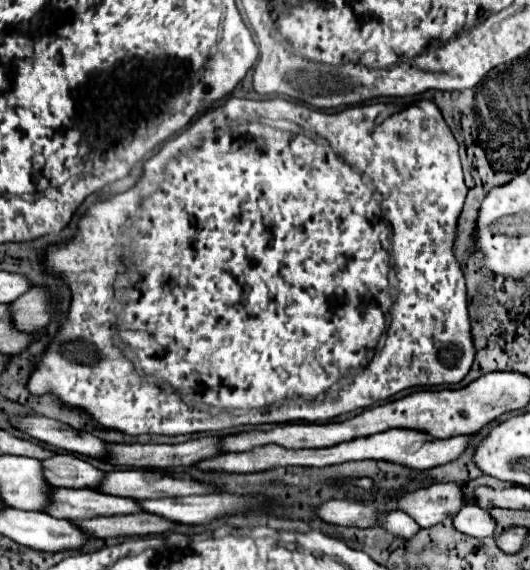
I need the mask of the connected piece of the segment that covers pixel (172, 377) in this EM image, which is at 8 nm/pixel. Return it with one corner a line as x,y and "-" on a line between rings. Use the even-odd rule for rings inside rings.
230,96
230,97
229,97
229,99
231,99
231,100
228,100
228,101
226,101
226,102
225,102
225,103
224,103
224,104
223,104
223,105
222,105
222,104
218,104
218,105
217,105
217,106
215,106
215,107
213,107
213,108
212,108
212,109
210,109
210,110
209,110
209,111
207,111
207,112
205,112
205,113
204,113
204,114
202,114
202,115
201,115
201,116
200,116
200,117
199,117
199,118
198,118
198,119
197,119
197,120
196,120
196,121
194,121
194,122
193,122
193,123
192,123
192,124
191,124
191,125
189,125
189,127
188,127
188,128
187,128
187,129
186,129
186,130
185,130
185,132
183,132
183,134
179,134
179,136
177,136
177,138
173,138
173,140
169,140
169,142
167,142
167,148
163,148
163,150
161,150
161,152
159,152
159,154
157,154
157,158
151,158
151,160
149,160
149,162
147,162
147,168
145,168
145,176
143,176
143,178
141,178
141,182
139,182
139,184
137,184
137,186
135,186
135,188
131,188
131,190
128,190
128,191
126,191
126,192
123,192
123,193
120,193
120,194
117,194
117,195
115,195
115,196
114,196
114,197
112,197
112,198
111,198
111,200
107,200
107,202
99,202
99,204
95,204
95,206
93,206
93,208
91,208
91,210
89,210
89,212
87,212
87,214
85,214
85,216
83,216
83,220
81,220
81,222
79,222
79,232
77,232
77,236
75,236
75,238
71,238
71,240
67,240
67,242
65,242
65,244
61,244
61,246
51,246
51,248
49,248
49,252
47,252
47,256
45,256
45,260
47,260
47,266
51,266
51,268
53,268
53,272
57,272
57,274
61,274
61,276
63,276
63,278
65,278
65,280
67,280
67,284
69,284
69,286
71,286
71,290
73,290
73,302
71,302
71,308
69,308
69,314
67,314
67,316
65,316
65,318
63,318
63,328
61,328
61,330
59,330
59,334
57,334
57,336
55,336
55,338
53,338
53,342
51,342
51,344
49,344
49,348
47,348
47,352
45,352
45,356
43,356
43,358
41,358
41,362
39,362
39,368
37,368
37,370
35,370
35,374
31,374
31,380
29,380
29,390
31,390
31,394
37,394
37,396
39,396
39,394
45,394
45,392
53,392
53,394
57,394
57,396
59,396
59,398
61,398
61,400
63,400
63,402
65,402
65,404
69,404
69,406
79,406
79,408
85,408
85,410
87,410
87,412
89,412
89,414
91,414
91,416
93,416
93,418
95,418
95,420
97,420
97,422
99,422
99,424
101,424
101,426
105,426
105,428
113,428
113,430
121,430
121,432
125,432
125,434
131,434
131,436
139,436
139,434
167,434
167,436
177,436
177,434
187,434
187,432
211,432
211,430
227,430
227,428
235,428
235,426
241,426
241,424
263,424
263,422
281,422
281,424
283,424
283,422
291,422
291,420
305,420
305,422
327,422
327,420
331,420
331,418
333,418
333,396
345,396
345,395
346,395
346,394
347,394
347,392
349,392
349,396
353,396
353,400
349,400
349,402
347,402
347,403
349,403
349,408
347,408
347,406
341,406
341,412
347,412
347,410
359,410
359,408
369,408
369,406
371,406
371,404
375,404
375,402
379,402
379,400
387,400
387,398
389,398
389,396
393,396
393,394
397,394
397,392
401,392
401,390
407,390
407,388
415,388
415,386
439,386
439,384
457,384
457,382
461,382
461,380
463,380
463,378
465,378
465,374
467,374
467,372
469,372
469,368
471,368
471,364
473,364
473,358
475,358
475,348
473,348
473,342
471,342
471,324
469,324
469,316
467,316
467,296
465,296
465,278
463,278
463,272
461,272
461,266
459,266
459,262
457,262
457,260
455,260
455,256
453,256
453,250
451,250
451,246
453,246
453,238
455,238
455,226
457,226
457,216
459,216
459,212
461,212
461,208
463,208
463,202
465,202
465,196
467,196
467,186
465,186
465,182
463,182
463,172
461,172
461,160
459,160
459,144
457,144
457,140
455,140
455,138
453,138
453,134
451,134
451,130
449,130
449,126
447,126
447,124
445,124
445,120
443,120
443,114
441,114
441,110
439,110
439,106
437,106
437,104
435,104
435,102
433,102
433,100
415,100
415,102
411,102
411,104
397,104
397,102
375,102
375,104
365,104
365,106
353,106
353,108
347,108
347,110
341,110
341,112
333,112
333,114
329,114
329,112
321,112
321,110
315,110
315,108
309,108
309,106
303,106
303,104
297,104
297,102
291,102
291,100
283,100
283,98
273,98
273,100
261,100
261,102
259,102
259,100
252,100
252,99
246,99
246,98
237,98
237,97
233,97
233,96
-
363,174
365,174
365,176
367,176
367,178
369,178
369,180
371,180
371,184
373,184
373,190
375,190
375,192
377,192
377,194
381,194
381,196
383,196
383,202
381,202
381,208
379,208
379,202
377,202
377,200
375,200
375,198
373,198
373,192
371,192
371,188
369,188
369,186
367,186
367,184
365,184
365,182
363,182
363,180
361,180
361,176
363,176
-
389,242
391,242
391,252
393,252
393,258
395,258
395,278
397,278
397,282
399,282
399,286
397,286
397,298
395,298
395,302
393,302
393,308
391,308
391,324
389,324
389,328
387,328
387,332
385,332
385,336
383,336
383,342
381,342
381,348
379,348
379,350
377,350
377,352
375,352
375,356
373,356
373,360
369,360
369,364
365,364
365,360
367,360
367,358
369,358
369,352
371,352
371,351
373,351
373,350
375,350
375,349
376,349
376,348
377,348
377,346
378,346
378,342
379,342
379,340
380,340
380,339
381,339
381,337
379,337
379,336
381,336
381,334
383,334
383,296
381,296
381,294
383,294
383,292
385,292
385,290
387,290
387,282
389,282
389,278
387,278
387,276
389,276
389,272
391,272
391,270
393,270
393,262
391,262
391,256
389,256
-
329,294
333,294
333,302
329,302
329,300
327,300
327,298
329,298
-
109,326
116,326
116,327
117,327
117,329
118,329
118,333
117,333
117,335
116,335
116,336
115,336
115,339
113,339
113,340
112,340
112,341
111,341
111,342
110,342
110,343
109,343
-
351,368
357,368
357,372
353,372
353,376
348,376
348,377
346,377
346,378
345,378
345,376
347,376
347,374
349,374
349,370
351,370
-
149,376
155,376
155,378
157,378
157,380
163,380
163,382
167,382
167,384
171,384
171,386
173,386
173,388
177,388
177,390
179,390
179,394
195,394
195,392
199,392
199,394
203,394
203,402
205,402
205,404
207,404
207,406
217,406
217,408
267,408
267,406
273,406
273,404
279,404
279,402
283,402
283,400
287,400
287,398
297,398
297,396
303,396
303,398
315,398
315,396
317,396
317,394
321,394
321,392
325,392
325,390
327,390
327,388
329,388
329,386
332,386
332,387
331,387
331,388
330,388
330,390
329,390
329,391
328,391
328,392
325,392
325,396
321,396
321,400
293,400
293,404
287,404
287,406
277,406
277,408
269,408
269,410
261,410
261,412
259,412
259,410
249,410
249,412
247,412
247,414
239,414
239,416
233,416
233,414
231,414
231,412
223,412
223,414
217,414
217,416
215,416
215,414
211,414
211,412
209,412
209,410
207,410
207,408
201,408
201,410
199,410
199,408
191,408
191,406
189,406
189,402
187,402
187,398
185,398
185,400
181,400
181,396
173,396
173,392
161,392
161,388
157,388
157,384
153,384
153,380
149,380

